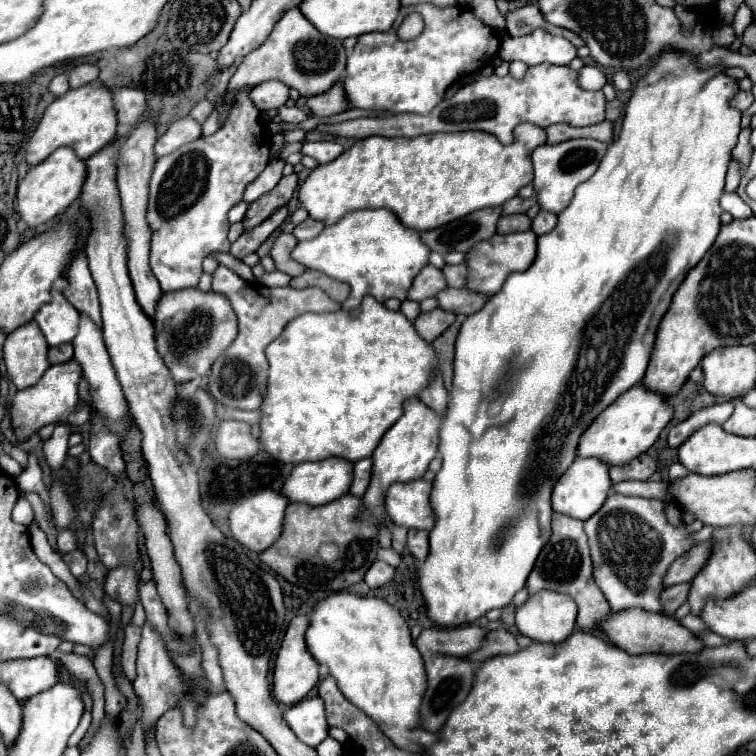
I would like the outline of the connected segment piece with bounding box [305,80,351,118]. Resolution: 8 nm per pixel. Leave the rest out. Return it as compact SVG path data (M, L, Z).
M339 80L327 92L309 96L305 104L313 112L313 116L319 116L319 118L325 118L325 116L333 116L333 114L341 114L341 112L351 110L351 104L349 104L347 94L345 94L345 88L343 88L343 80Z

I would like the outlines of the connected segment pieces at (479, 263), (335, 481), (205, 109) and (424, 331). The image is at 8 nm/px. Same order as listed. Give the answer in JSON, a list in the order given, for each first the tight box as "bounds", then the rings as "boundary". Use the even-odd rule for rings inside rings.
[{"bounds":[465,230,537,296],"boundary":[[[533,230],[527,232],[513,232],[513,234],[495,234],[491,240],[483,240],[467,252],[467,284],[465,288],[475,294],[485,294],[493,296],[497,294],[507,276],[513,272],[523,272],[527,270],[537,254],[537,234]]]},{"bounds":[283,458,353,506],"boundary":[[[325,458],[321,462],[303,462],[295,466],[291,476],[287,478],[283,486],[283,494],[289,498],[289,502],[305,502],[311,506],[333,502],[349,492],[353,480],[353,462],[345,458]]]},{"bounds":[191,100,213,124],"boundary":[[[201,100],[199,104],[193,106],[193,110],[191,110],[191,118],[197,120],[199,124],[203,124],[203,122],[211,116],[211,110],[213,110],[213,104],[207,102],[207,100]]]},{"bounds":[415,308,455,342],"boundary":[[[435,308],[431,312],[423,312],[415,318],[415,330],[417,334],[427,340],[427,342],[433,342],[437,336],[441,336],[455,320],[455,314],[451,312],[443,312],[441,308]]]}]

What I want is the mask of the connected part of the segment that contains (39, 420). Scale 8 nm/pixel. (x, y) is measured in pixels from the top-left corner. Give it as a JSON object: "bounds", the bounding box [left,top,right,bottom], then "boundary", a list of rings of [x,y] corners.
{"bounds":[9,360,91,442],"boundary":[[[69,360],[65,364],[49,366],[47,372],[43,374],[43,378],[35,386],[19,390],[13,396],[13,402],[11,402],[9,410],[11,410],[11,424],[13,424],[13,430],[15,430],[17,442],[29,440],[33,434],[37,434],[47,424],[65,422],[65,424],[81,426],[91,418],[91,408],[85,402],[81,402],[79,394],[77,394],[79,378],[81,378],[79,362]]]}

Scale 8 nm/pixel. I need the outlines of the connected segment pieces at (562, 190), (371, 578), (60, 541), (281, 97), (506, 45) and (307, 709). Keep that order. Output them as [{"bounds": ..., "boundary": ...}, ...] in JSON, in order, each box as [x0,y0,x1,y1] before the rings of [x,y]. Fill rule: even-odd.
[{"bounds":[533,138,609,214],"boundary":[[[573,138],[555,146],[549,144],[539,146],[533,152],[533,168],[535,168],[533,184],[535,184],[535,194],[539,198],[541,210],[559,214],[563,208],[567,208],[569,202],[573,200],[575,188],[587,178],[591,178],[599,168],[599,162],[605,156],[607,146],[609,146],[607,142],[599,142],[593,138]]]},{"bounds":[365,560,395,588],"boundary":[[[375,560],[375,564],[367,570],[365,584],[367,584],[369,588],[379,588],[379,586],[385,586],[387,582],[391,582],[393,576],[395,576],[395,568],[393,568],[393,566]]]},{"bounds":[57,530,79,554],"boundary":[[[61,530],[57,536],[57,549],[62,554],[67,554],[79,547],[77,537],[70,530]]]},{"bounds":[249,80,289,110],"boundary":[[[271,80],[271,82],[263,82],[263,84],[253,86],[249,90],[249,98],[259,110],[277,110],[287,102],[289,88],[283,82]]]},{"bounds":[499,30,577,66],"boundary":[[[535,30],[527,36],[507,38],[501,44],[499,56],[505,62],[521,60],[527,66],[537,66],[545,62],[565,66],[577,56],[577,50],[569,40],[561,36],[551,36],[545,30]]]},{"bounds":[285,696,329,748],"boundary":[[[319,696],[305,698],[297,704],[293,704],[285,712],[285,722],[291,726],[295,736],[311,748],[315,748],[329,736],[325,708],[323,708],[323,700]]]}]

